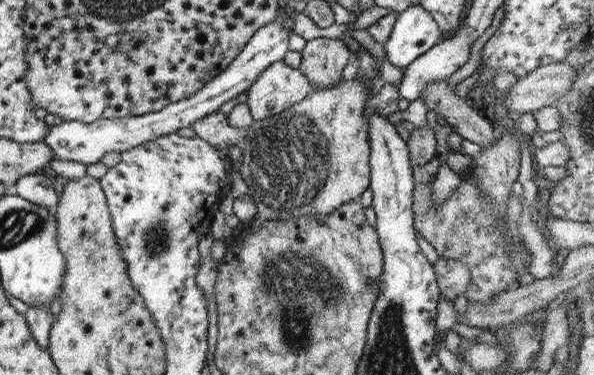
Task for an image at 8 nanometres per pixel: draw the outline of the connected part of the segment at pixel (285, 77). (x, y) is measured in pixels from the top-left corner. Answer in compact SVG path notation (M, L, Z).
M283 61L270 63L246 89L246 104L253 120L281 113L287 106L301 101L313 89L310 81L298 69L291 69Z

